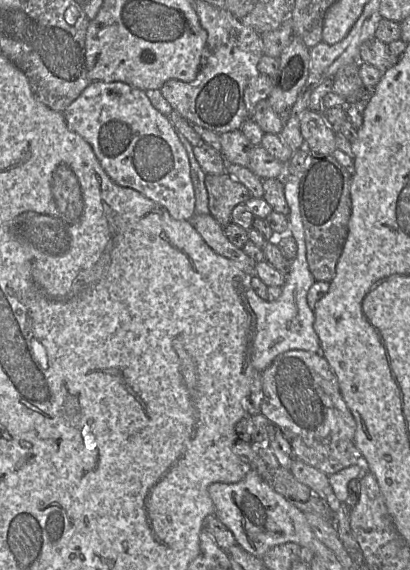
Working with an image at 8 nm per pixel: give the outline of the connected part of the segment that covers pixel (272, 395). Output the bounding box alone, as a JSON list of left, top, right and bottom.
[261,350,362,476]

